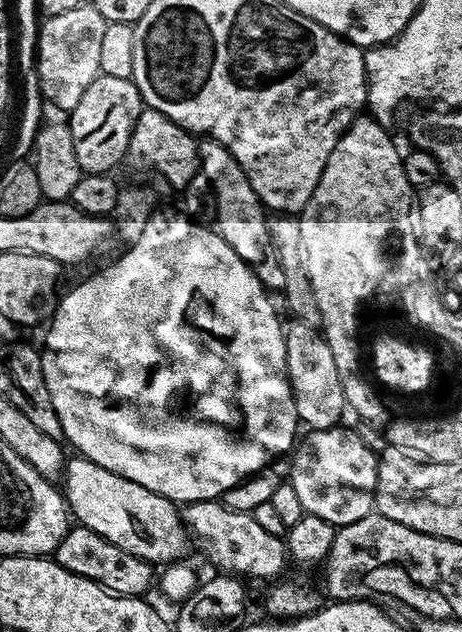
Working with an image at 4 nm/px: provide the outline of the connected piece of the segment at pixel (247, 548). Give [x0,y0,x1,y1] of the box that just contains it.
[182,500,286,580]

